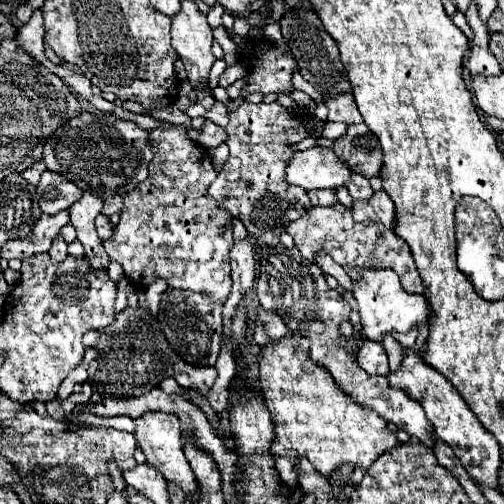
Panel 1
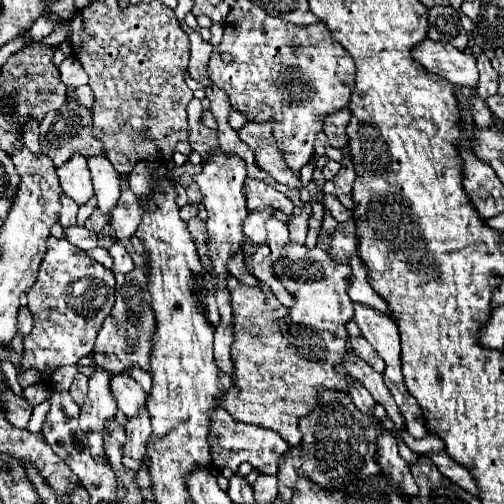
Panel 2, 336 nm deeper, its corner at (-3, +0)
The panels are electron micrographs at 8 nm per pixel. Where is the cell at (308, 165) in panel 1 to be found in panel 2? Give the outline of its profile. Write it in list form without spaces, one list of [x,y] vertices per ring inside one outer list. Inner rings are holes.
[[[248,123],[238,131],[238,135],[246,145],[254,149],[258,165],[268,171],[278,183],[302,189],[300,173],[292,173],[292,169],[284,165],[284,157],[280,157],[280,147],[276,145],[276,137],[272,137],[272,123]]]

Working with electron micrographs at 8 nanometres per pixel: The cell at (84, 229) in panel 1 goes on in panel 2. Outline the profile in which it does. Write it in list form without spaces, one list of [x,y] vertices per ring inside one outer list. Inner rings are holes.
[[[82,155],[72,157],[66,165],[58,167],[56,173],[58,173],[60,187],[62,187],[64,195],[74,199],[78,205],[84,205],[90,197],[94,197],[90,169]]]

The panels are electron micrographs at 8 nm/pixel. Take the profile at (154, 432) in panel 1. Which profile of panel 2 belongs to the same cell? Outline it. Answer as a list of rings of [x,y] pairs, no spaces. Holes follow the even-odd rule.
[[[116,375],[116,377],[112,377],[110,389],[112,389],[114,399],[118,403],[118,409],[124,411],[124,415],[128,419],[136,417],[140,413],[140,409],[146,407],[148,395],[144,393],[144,389],[130,375]]]

